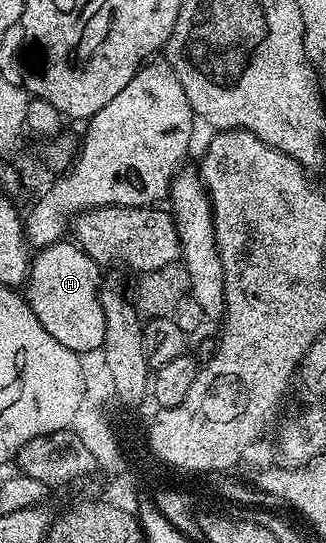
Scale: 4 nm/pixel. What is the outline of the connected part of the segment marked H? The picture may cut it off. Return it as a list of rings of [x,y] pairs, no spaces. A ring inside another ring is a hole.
[[[73,241],[54,243],[37,253],[39,255],[31,258],[30,272],[24,284],[24,298],[32,313],[36,313],[36,321],[68,349],[81,353],[101,348],[105,327],[98,293],[104,280],[98,263]]]

